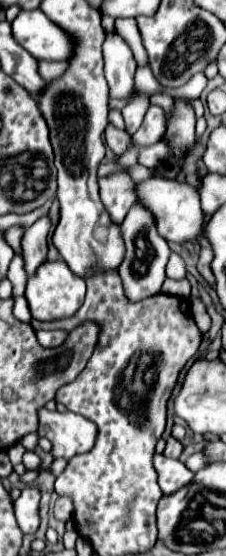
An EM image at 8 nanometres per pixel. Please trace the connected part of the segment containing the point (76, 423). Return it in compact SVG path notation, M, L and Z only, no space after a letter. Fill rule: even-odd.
M42 409L40 413L40 425L38 425L40 437L50 439L52 443L52 457L54 459L72 459L76 455L82 455L90 451L98 437L98 427L94 421L86 421L86 417L78 413L58 413Z

